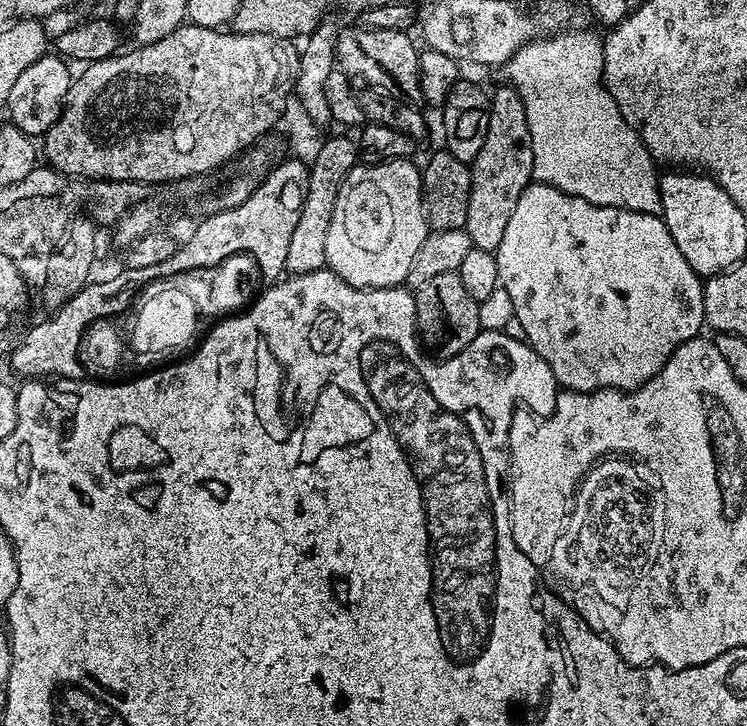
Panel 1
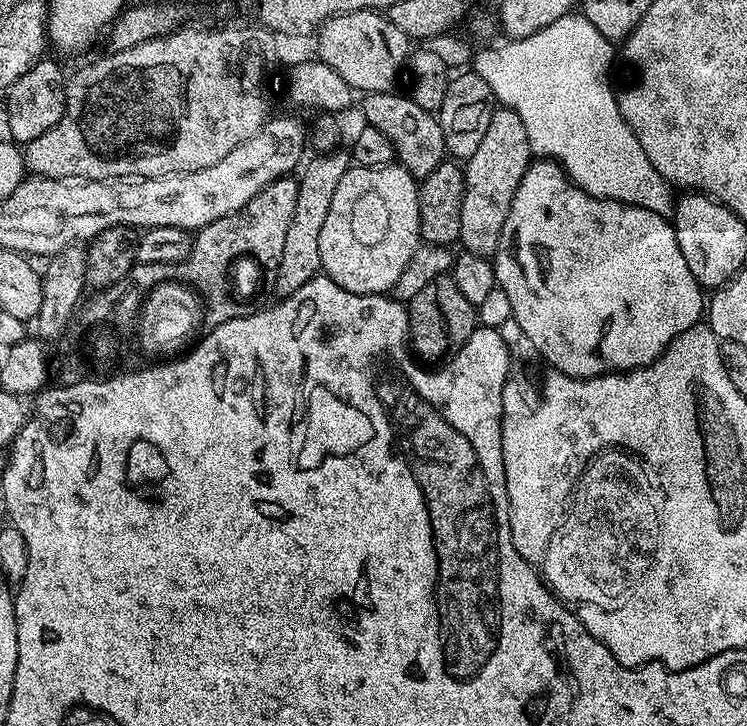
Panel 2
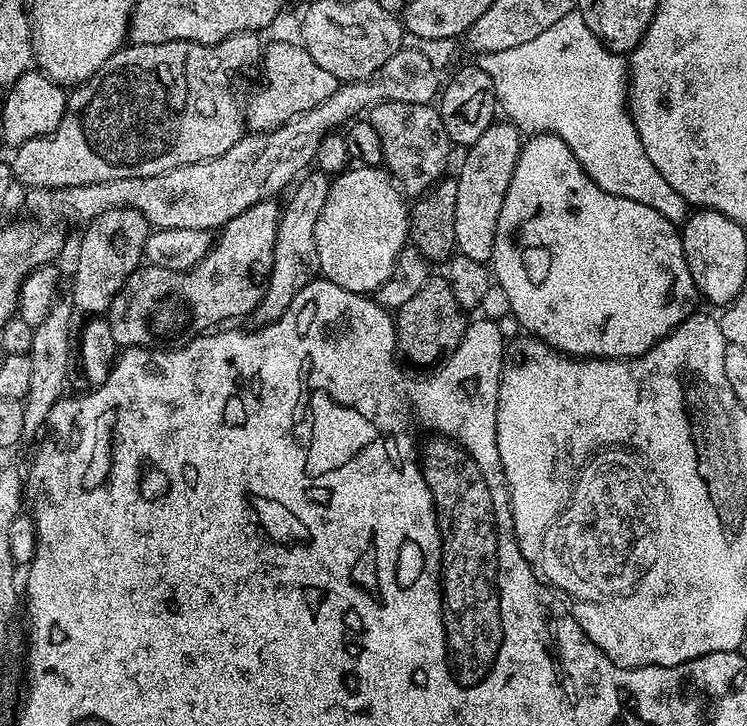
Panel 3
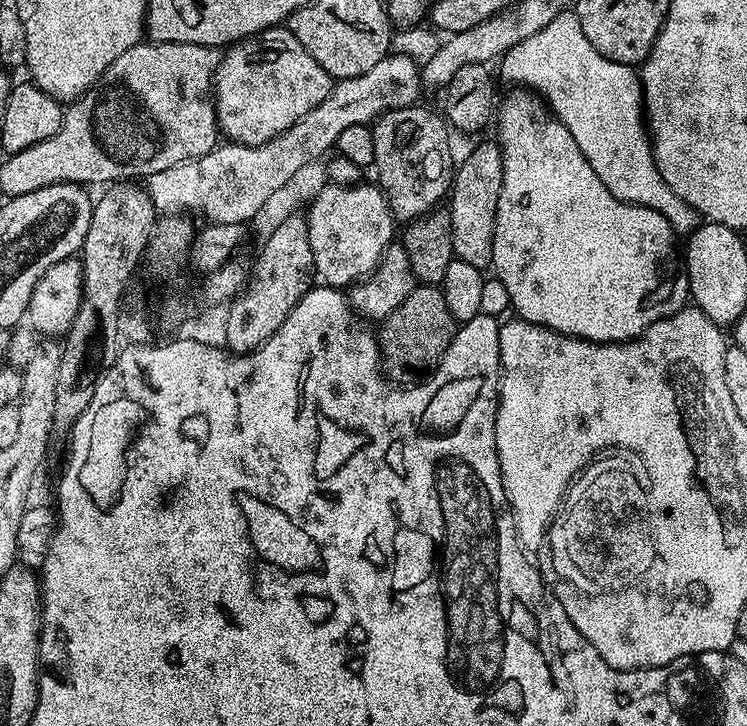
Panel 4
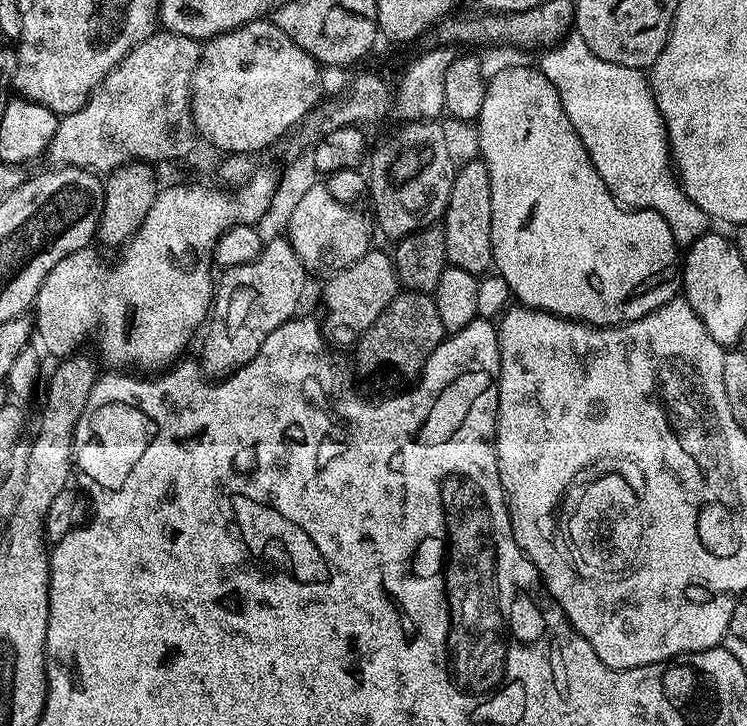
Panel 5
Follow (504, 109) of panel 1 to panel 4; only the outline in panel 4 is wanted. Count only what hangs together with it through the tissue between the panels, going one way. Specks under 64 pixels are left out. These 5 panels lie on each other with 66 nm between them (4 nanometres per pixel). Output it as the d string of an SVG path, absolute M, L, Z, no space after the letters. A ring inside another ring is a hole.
M480 144L455 169L446 207L452 227L452 255L484 270L492 263L492 235L496 225L496 199L502 184L500 145Z

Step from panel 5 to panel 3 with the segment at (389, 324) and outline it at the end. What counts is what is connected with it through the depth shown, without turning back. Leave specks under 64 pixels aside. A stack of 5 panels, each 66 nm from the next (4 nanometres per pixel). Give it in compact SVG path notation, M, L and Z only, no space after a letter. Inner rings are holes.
M433 275L426 286L422 286L422 290L418 290L418 294L414 294L410 302L406 302L406 306L395 309L396 346L399 355L412 364L433 363L432 365L441 357L451 356L462 342L470 323L469 317L464 316L467 316L465 309L461 308L458 298L454 298L454 290L450 290L447 279L443 275Z

